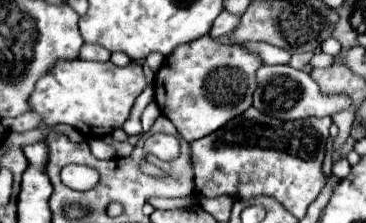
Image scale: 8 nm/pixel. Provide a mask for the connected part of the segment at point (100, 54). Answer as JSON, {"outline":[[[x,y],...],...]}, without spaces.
{"outline":[[[84,43],[82,49],[80,49],[78,59],[82,59],[82,61],[108,61],[110,51],[100,47],[100,45],[94,45],[94,43]]]}

